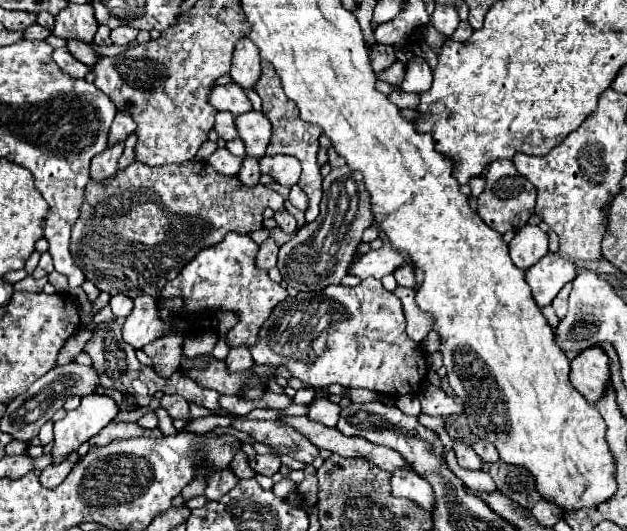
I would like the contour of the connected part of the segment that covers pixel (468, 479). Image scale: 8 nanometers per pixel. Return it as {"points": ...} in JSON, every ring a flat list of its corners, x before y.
{"points":[[444,447,444,457,446,457,446,462,448,467,452,472,469,488,479,492,493,492,497,490,495,483,493,482,490,475,482,470,479,471,470,471,464,468,461,468,458,465,457,459,454,452,447,447]]}

